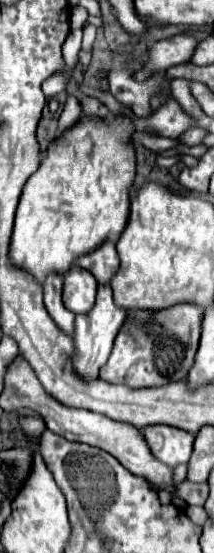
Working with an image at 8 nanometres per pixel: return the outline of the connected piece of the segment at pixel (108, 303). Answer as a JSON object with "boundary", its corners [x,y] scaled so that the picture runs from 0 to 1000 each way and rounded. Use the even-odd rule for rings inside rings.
{"boundary":[[[453,519],[453,541],[444,552],[425,555],[425,562],[407,570],[360,570],[350,573],[350,599],[341,599],[341,613],[350,613],[350,627],[360,627],[360,646],[350,646],[350,667],[388,685],[444,685],[463,678],[463,664],[491,660],[528,617],[584,580],[584,562],[556,559],[528,548],[528,530],[519,519]]]}

